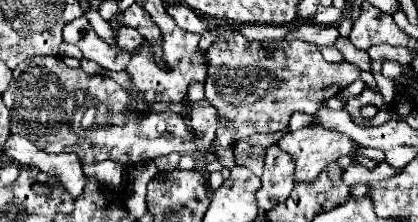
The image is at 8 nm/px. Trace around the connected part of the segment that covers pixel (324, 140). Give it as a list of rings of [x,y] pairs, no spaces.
[[[307,125],[291,131],[279,141],[281,149],[295,159],[295,181],[315,181],[323,167],[335,163],[343,155],[357,151],[351,137],[323,129],[323,125]]]

